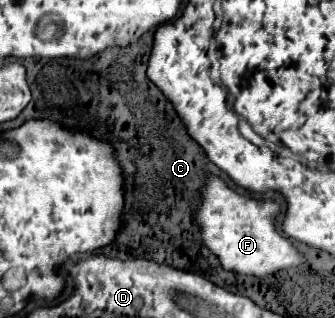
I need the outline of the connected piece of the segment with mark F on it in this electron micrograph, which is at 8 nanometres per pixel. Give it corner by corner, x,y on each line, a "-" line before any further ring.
208,176
198,210
200,212
196,214
202,222
202,240
220,258
226,270
234,270
238,274
266,276
276,270
298,266
302,262
300,252
274,228
274,216
280,210
276,202
262,202
240,196
230,190
220,178

